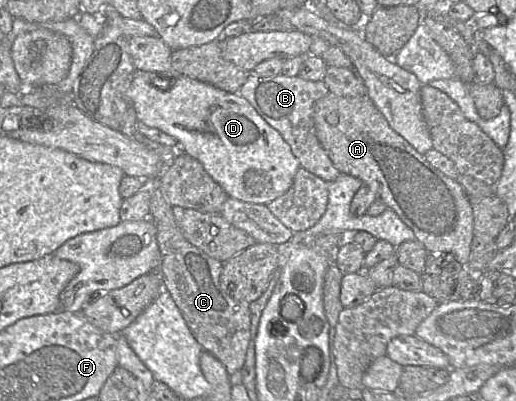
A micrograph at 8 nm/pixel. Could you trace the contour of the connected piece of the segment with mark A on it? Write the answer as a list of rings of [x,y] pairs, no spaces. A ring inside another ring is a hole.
[[[331,92],[328,93],[315,104],[314,122],[321,146],[340,173],[358,178],[376,191],[377,198],[396,212],[430,255],[451,254],[462,265],[467,265],[475,236],[470,199],[456,180],[447,177],[433,167],[424,155],[416,151],[390,127],[368,94],[357,97],[340,97]]]

